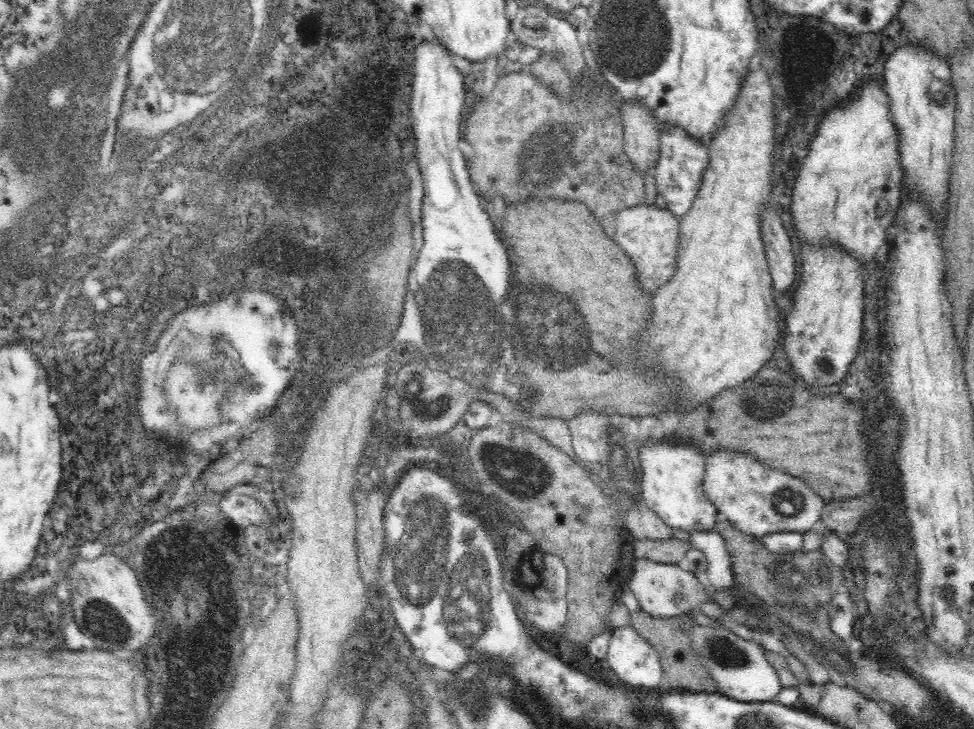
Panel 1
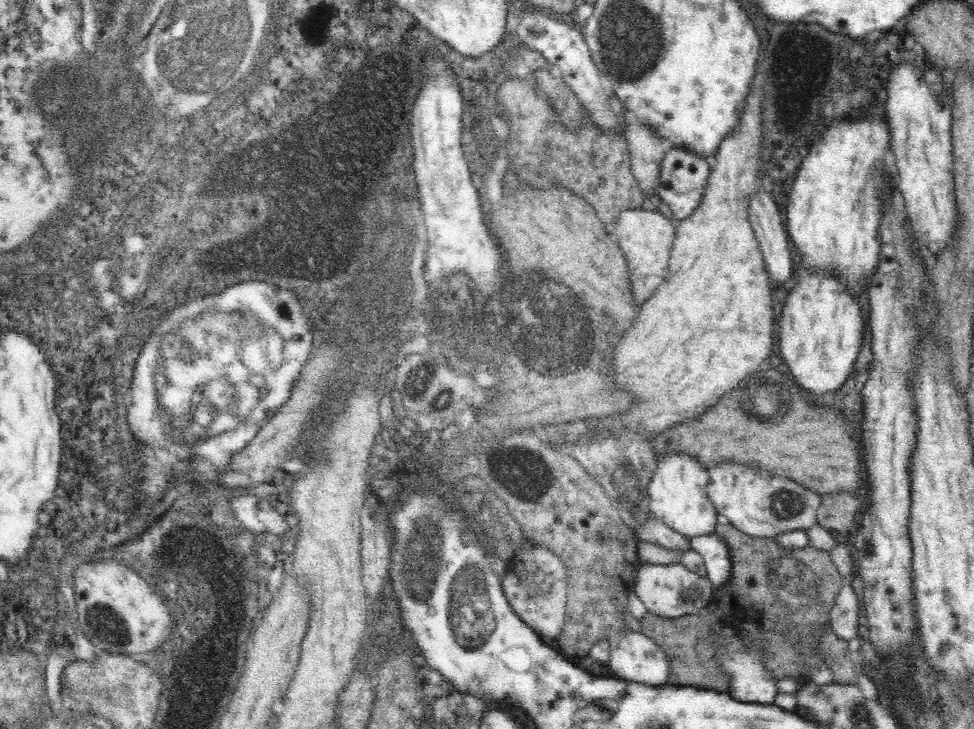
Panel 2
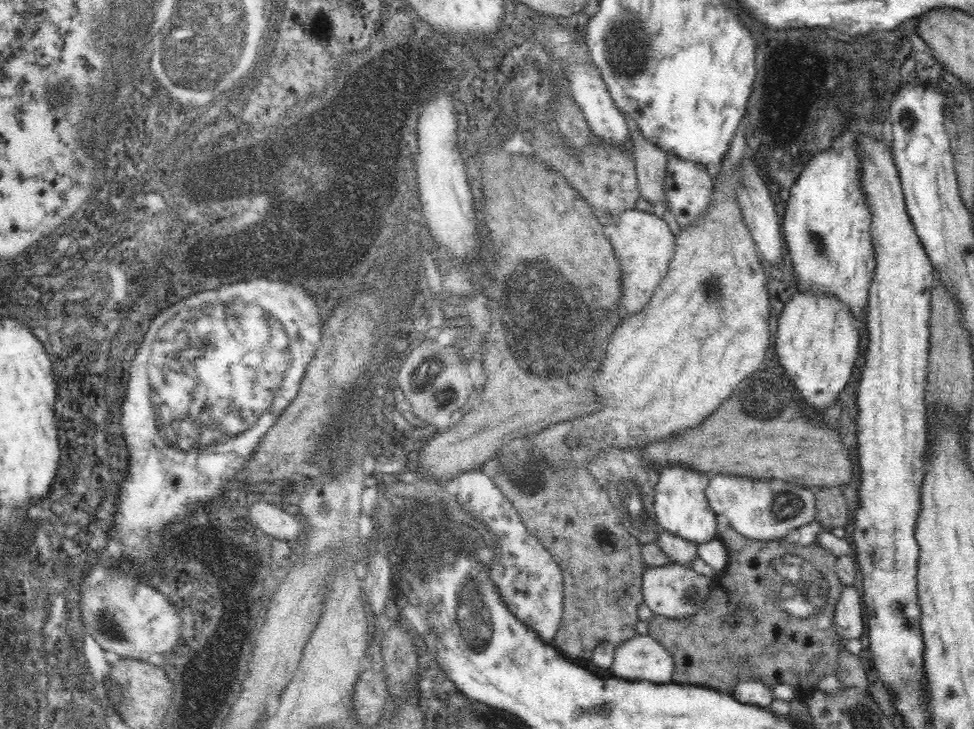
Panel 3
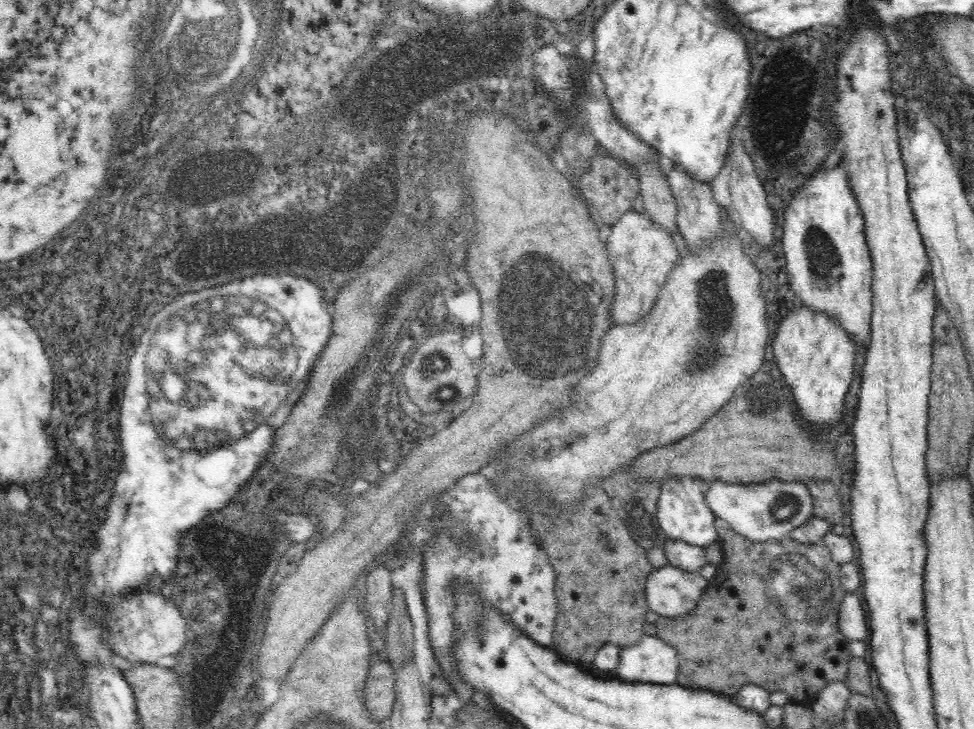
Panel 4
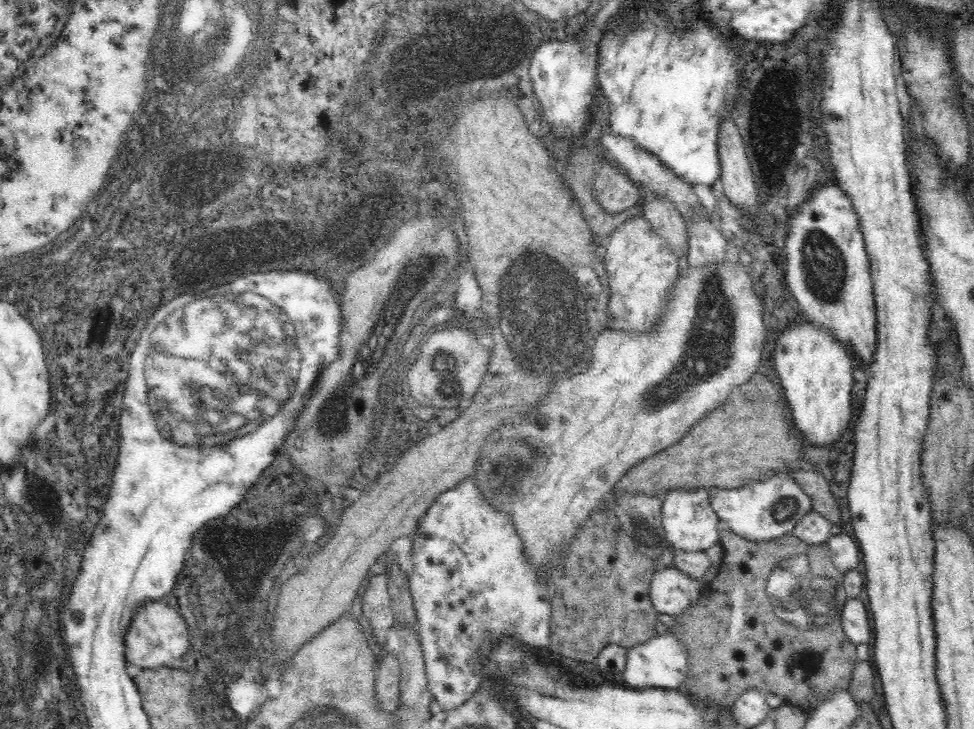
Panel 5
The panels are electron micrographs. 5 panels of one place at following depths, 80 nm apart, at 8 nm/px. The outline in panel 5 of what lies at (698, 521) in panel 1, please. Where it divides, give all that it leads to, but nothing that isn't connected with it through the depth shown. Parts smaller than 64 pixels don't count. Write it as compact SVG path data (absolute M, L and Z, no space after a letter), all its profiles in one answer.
M675 488L665 494L662 506L662 526L668 543L675 550L685 552L703 552L716 545L720 540L720 518L710 505L707 488Z

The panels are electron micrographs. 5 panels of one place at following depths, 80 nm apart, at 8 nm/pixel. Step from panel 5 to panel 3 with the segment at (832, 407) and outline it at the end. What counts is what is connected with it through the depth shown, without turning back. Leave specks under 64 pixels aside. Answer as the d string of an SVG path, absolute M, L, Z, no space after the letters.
M798 288L798 291L784 305L781 315L777 324L775 351L785 374L794 381L798 392L816 412L826 410L826 406L830 406L830 404L839 404L837 396L848 384L854 364L856 364L858 350L860 350L858 343L860 336L858 328L854 326L855 319L850 313L850 307L834 295L804 293L800 292Z

